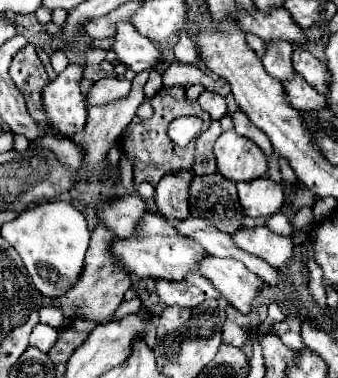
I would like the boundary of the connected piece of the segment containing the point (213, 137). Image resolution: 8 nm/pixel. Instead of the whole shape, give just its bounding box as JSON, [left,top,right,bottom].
[191,121,221,175]

